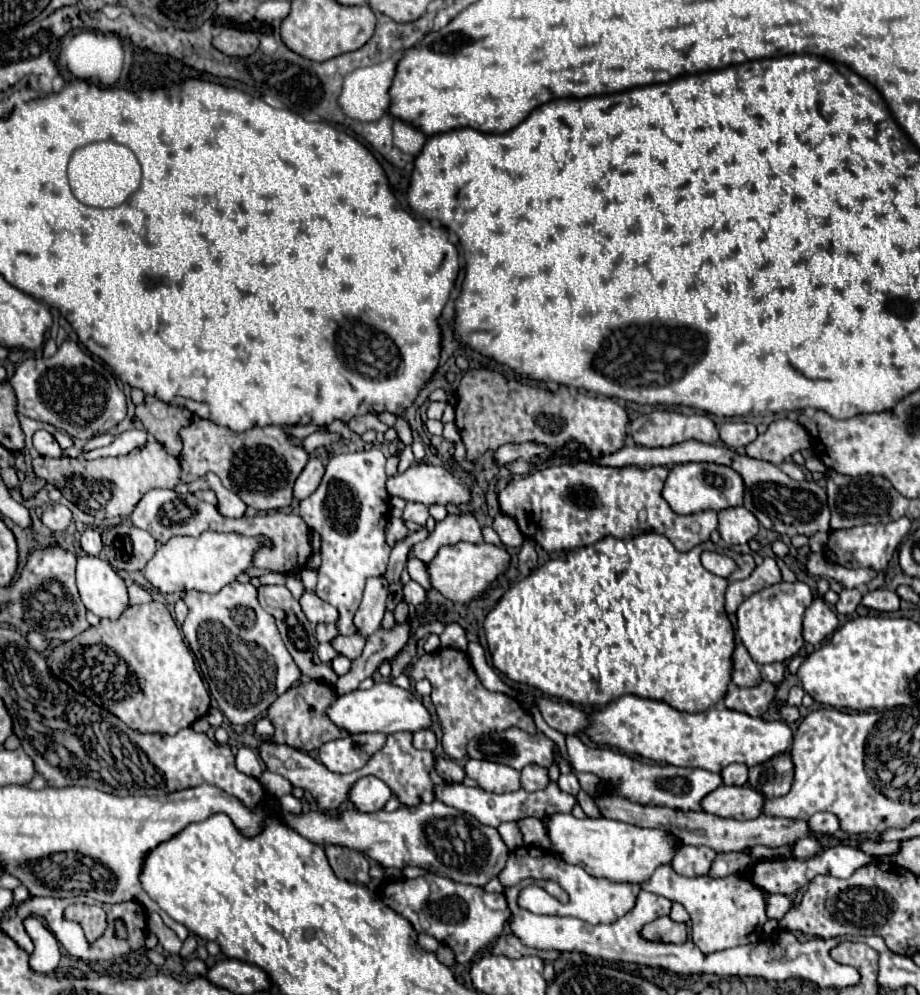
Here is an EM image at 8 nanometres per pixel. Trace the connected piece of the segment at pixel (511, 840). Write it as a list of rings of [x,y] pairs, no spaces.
[[[504,822],[504,824],[500,824],[500,826],[498,826],[498,832],[500,832],[504,844],[506,844],[510,850],[516,850],[516,848],[522,846],[522,838],[520,838],[522,834],[518,832],[518,826],[516,826],[514,822]]]

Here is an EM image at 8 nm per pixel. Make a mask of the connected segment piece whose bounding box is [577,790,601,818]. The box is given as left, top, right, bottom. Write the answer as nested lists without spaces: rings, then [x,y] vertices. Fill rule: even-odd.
[[[580,790],[577,795],[577,800],[585,814],[589,818],[598,818],[601,816],[595,802],[592,800],[592,797],[583,790]]]

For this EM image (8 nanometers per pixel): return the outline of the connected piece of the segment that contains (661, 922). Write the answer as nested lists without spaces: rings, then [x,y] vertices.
[[[658,918],[658,920],[654,920],[642,928],[642,936],[646,940],[680,944],[688,938],[688,930],[686,930],[686,924],[674,922],[672,918]]]

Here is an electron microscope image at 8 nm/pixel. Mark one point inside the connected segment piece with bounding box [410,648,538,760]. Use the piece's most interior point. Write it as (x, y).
(465, 709)

